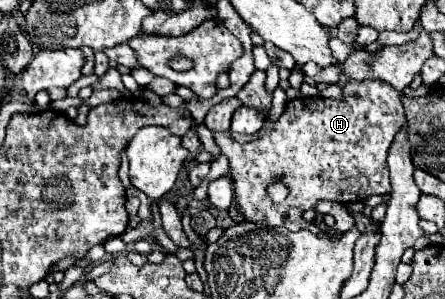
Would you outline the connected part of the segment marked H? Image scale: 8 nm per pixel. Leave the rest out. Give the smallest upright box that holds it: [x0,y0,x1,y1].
[214,79,404,231]

